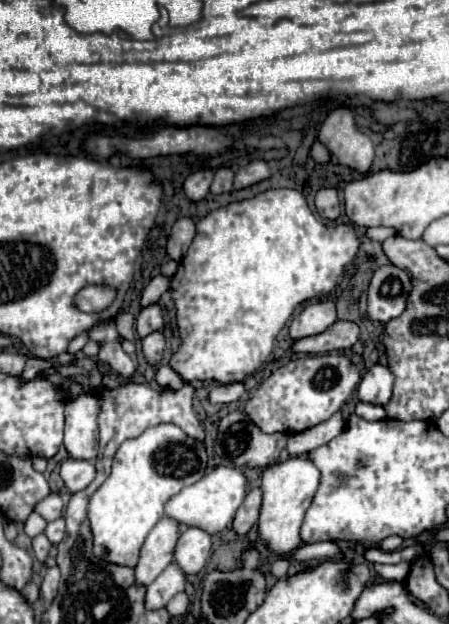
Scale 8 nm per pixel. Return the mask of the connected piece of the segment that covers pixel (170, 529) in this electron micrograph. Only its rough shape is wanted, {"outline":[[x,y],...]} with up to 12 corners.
{"outline":[[163,517],[147,535],[135,579],[147,587],[171,561],[179,525]]}

